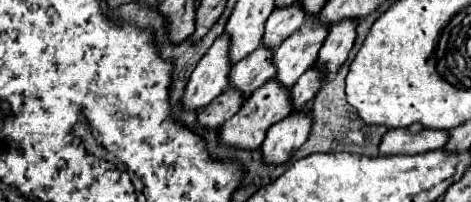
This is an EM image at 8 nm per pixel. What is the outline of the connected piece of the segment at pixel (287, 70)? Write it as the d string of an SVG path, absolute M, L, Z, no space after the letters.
M310 16L300 32L292 34L284 44L280 44L274 52L272 64L276 66L276 80L288 90L292 88L298 78L312 68L316 62L318 48L322 46L324 38L328 34L328 28L320 24L318 16Z

